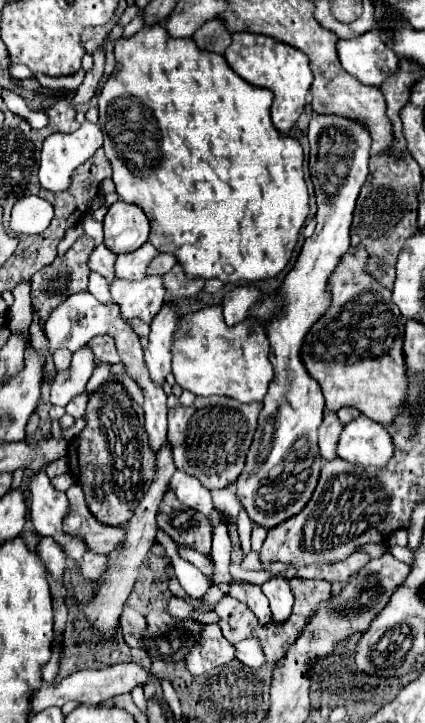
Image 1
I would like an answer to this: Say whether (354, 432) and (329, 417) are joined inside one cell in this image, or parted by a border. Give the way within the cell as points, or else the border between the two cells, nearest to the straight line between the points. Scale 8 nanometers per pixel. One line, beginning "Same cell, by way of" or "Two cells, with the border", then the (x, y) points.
Two cells, with the border (337, 457), (337, 441), (339, 440), (340, 434), (342, 433), (343, 425)

